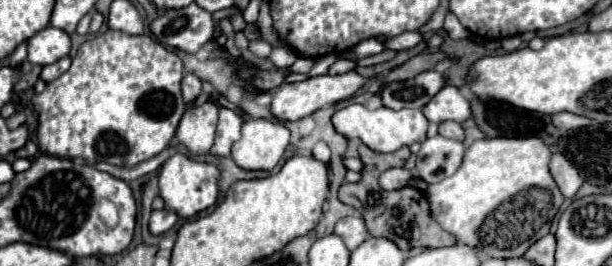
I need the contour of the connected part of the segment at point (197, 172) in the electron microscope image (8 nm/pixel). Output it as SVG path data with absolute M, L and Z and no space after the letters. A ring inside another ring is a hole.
M174 153L160 169L160 195L166 203L166 209L176 211L180 217L194 217L196 213L206 211L216 203L218 181L220 171L216 165L194 161L182 153Z

